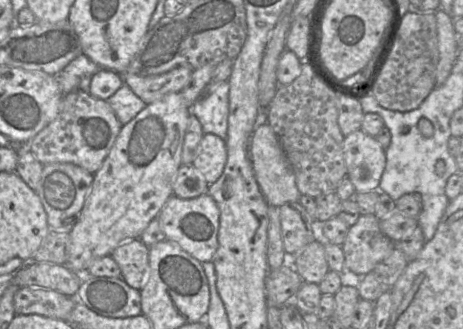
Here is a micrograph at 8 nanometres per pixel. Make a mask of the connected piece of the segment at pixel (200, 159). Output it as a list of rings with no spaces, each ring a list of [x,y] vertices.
[[[204,134],[192,165],[203,175],[208,184],[216,182],[227,162],[225,140],[214,134]]]

